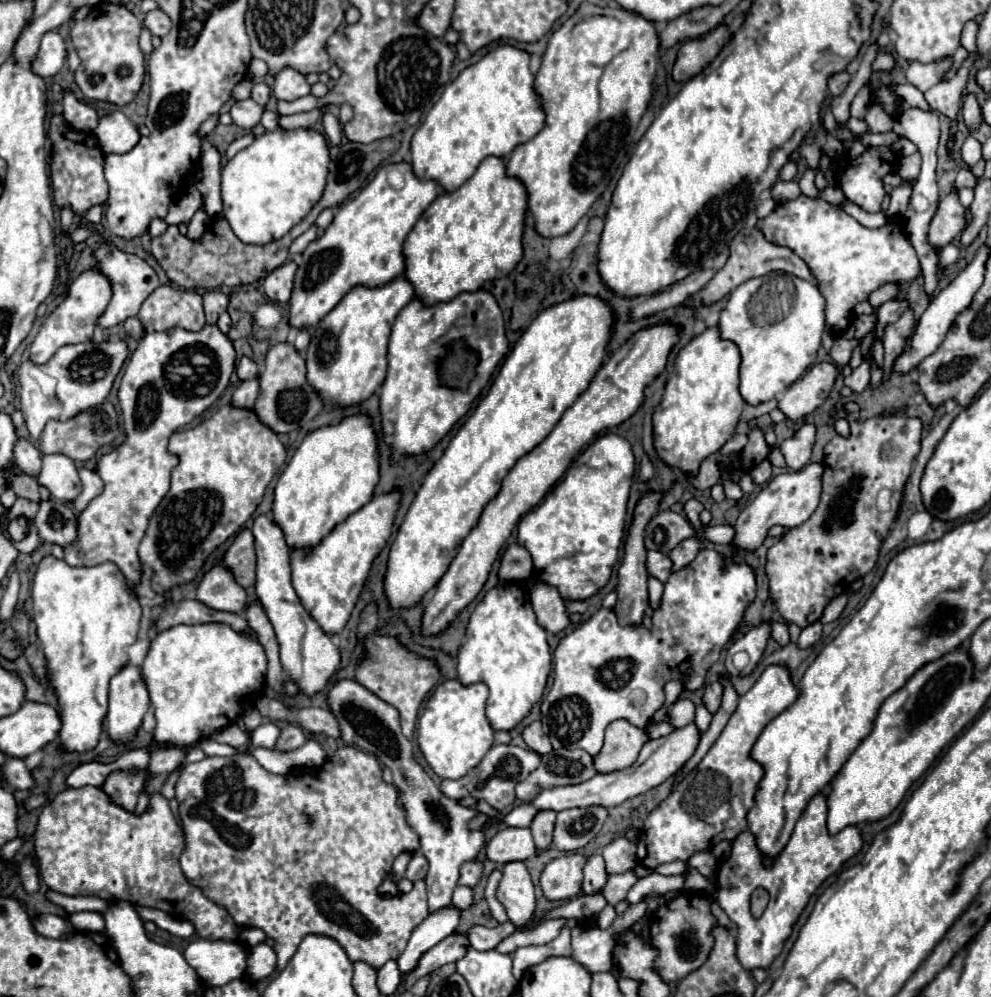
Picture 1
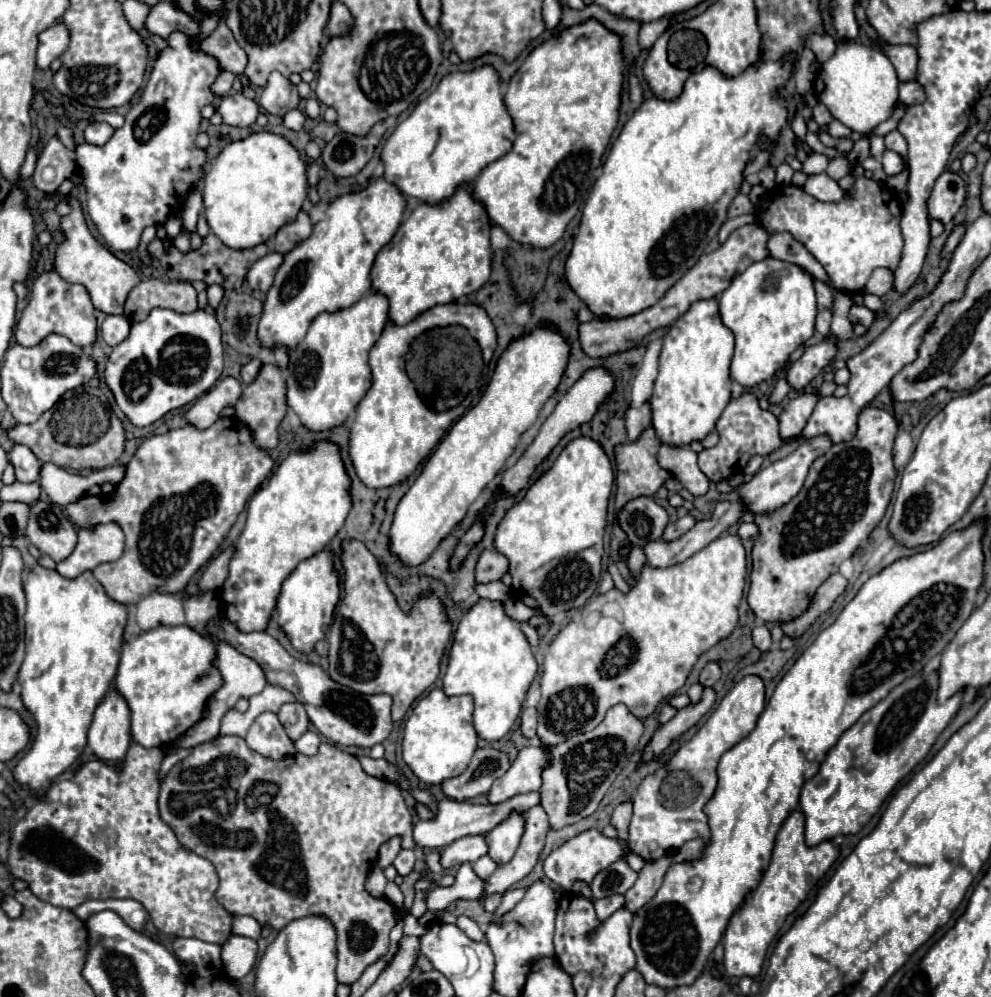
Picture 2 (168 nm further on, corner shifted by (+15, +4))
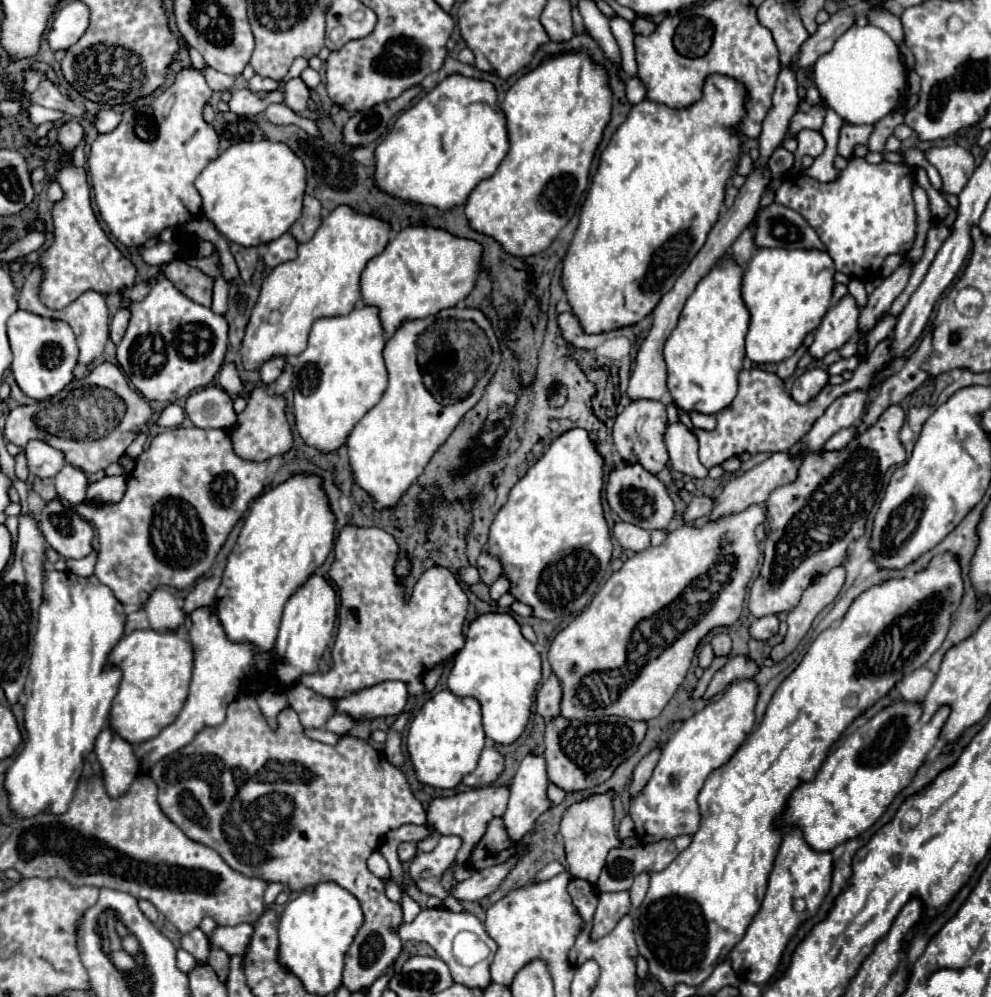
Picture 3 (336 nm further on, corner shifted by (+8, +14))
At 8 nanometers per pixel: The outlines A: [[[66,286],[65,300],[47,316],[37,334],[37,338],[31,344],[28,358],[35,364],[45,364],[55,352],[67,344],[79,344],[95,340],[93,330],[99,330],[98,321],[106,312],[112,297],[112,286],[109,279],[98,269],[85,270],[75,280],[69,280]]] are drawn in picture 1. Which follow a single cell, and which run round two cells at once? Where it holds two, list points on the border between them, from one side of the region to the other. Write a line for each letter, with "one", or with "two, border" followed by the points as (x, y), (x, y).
A: one

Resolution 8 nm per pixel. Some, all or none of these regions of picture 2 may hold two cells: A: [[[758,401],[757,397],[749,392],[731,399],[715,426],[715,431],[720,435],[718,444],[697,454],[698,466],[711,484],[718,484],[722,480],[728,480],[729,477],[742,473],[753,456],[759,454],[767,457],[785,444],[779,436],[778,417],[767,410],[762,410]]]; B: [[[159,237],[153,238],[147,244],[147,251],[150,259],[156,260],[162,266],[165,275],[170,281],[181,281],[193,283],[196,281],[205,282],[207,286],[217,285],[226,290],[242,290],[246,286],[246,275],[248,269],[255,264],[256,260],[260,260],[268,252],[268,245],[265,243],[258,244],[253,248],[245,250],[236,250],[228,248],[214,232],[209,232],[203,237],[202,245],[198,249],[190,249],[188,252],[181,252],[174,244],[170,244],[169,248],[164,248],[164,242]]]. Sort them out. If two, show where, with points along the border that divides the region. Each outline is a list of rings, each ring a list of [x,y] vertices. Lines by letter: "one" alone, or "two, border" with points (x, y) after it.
A: one
B: one

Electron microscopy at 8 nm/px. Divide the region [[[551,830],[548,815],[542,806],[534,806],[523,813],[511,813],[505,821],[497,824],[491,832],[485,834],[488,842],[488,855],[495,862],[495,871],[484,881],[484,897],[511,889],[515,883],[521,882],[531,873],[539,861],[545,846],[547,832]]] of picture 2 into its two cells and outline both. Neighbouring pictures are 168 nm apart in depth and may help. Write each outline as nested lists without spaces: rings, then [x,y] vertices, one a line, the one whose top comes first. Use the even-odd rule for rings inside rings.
[[[534,806],[525,814],[524,835],[512,860],[496,865],[495,871],[484,881],[484,897],[511,889],[531,873],[545,846],[547,832],[551,830],[548,815],[542,806]]]
[[[511,813],[505,821],[497,824],[491,832],[485,834],[488,842],[488,855],[496,865],[512,860],[524,835],[525,815]]]

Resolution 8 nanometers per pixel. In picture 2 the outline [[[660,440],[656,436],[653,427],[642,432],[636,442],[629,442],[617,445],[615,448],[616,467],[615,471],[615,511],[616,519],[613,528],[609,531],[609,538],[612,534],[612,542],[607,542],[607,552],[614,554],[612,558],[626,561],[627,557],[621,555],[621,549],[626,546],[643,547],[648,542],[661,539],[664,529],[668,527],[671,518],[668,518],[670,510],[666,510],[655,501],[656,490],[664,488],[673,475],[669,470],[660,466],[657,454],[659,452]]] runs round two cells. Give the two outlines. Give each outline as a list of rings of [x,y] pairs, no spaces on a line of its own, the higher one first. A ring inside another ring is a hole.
[[[653,427],[648,428],[642,432],[640,438],[636,442],[629,442],[624,444],[617,445],[615,448],[616,456],[616,467],[615,471],[615,511],[616,519],[614,522],[613,528],[609,531],[609,538],[612,534],[612,542],[607,542],[607,552],[614,554],[612,558],[620,561],[626,561],[627,557],[621,555],[621,549],[624,549],[626,546],[629,546],[628,537],[624,530],[620,526],[619,522],[619,512],[624,508],[624,505],[628,504],[629,501],[634,500],[639,496],[646,497],[656,497],[659,493],[656,494],[656,490],[664,488],[664,483],[666,483],[670,478],[673,478],[673,475],[669,470],[666,470],[660,466],[658,462],[657,454],[659,452],[659,446],[661,445],[660,440],[656,436],[655,430]]]
[[[639,496],[628,504],[619,512],[619,522],[628,537],[630,547],[643,547],[648,542],[661,539],[664,529],[668,527],[671,518],[668,518],[670,510],[666,510],[658,505],[654,497]]]

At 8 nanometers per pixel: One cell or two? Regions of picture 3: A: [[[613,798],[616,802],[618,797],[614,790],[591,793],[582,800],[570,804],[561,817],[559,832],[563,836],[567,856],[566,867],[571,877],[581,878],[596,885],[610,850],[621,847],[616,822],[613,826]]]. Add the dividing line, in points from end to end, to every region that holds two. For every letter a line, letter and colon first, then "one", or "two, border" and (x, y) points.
A: one

